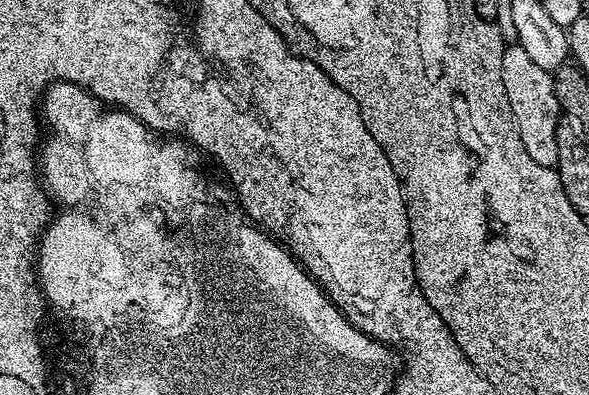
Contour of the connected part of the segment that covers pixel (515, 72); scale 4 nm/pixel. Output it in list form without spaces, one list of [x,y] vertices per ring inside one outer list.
[[[518,43],[508,44],[504,48],[501,83],[505,83],[505,95],[509,95],[515,126],[521,135],[521,143],[525,143],[525,151],[529,151],[529,156],[546,169],[557,166],[557,127],[561,123],[557,95],[553,91],[554,82],[554,76],[548,70],[537,67],[537,63],[529,59],[528,53]]]

